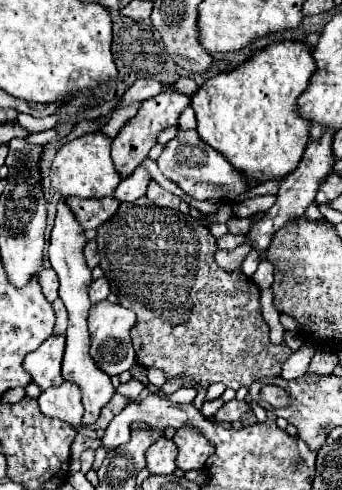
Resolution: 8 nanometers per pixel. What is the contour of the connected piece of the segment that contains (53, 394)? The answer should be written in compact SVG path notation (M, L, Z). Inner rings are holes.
M64 381L58 387L42 391L38 397L38 403L44 415L62 419L72 427L80 427L84 407L80 401L80 387L76 383Z

